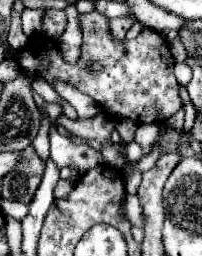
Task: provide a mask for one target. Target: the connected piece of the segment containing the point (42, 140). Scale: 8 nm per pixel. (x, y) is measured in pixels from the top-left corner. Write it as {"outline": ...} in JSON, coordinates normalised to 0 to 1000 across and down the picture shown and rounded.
{"outline":[[[218,438],[213,465],[203,473],[203,496],[188,512],[178,539],[168,539],[158,555],[158,570],[168,574],[178,598],[213,625],[218,637],[248,613],[248,559],[238,539],[248,496],[248,461],[243,449]]]}

